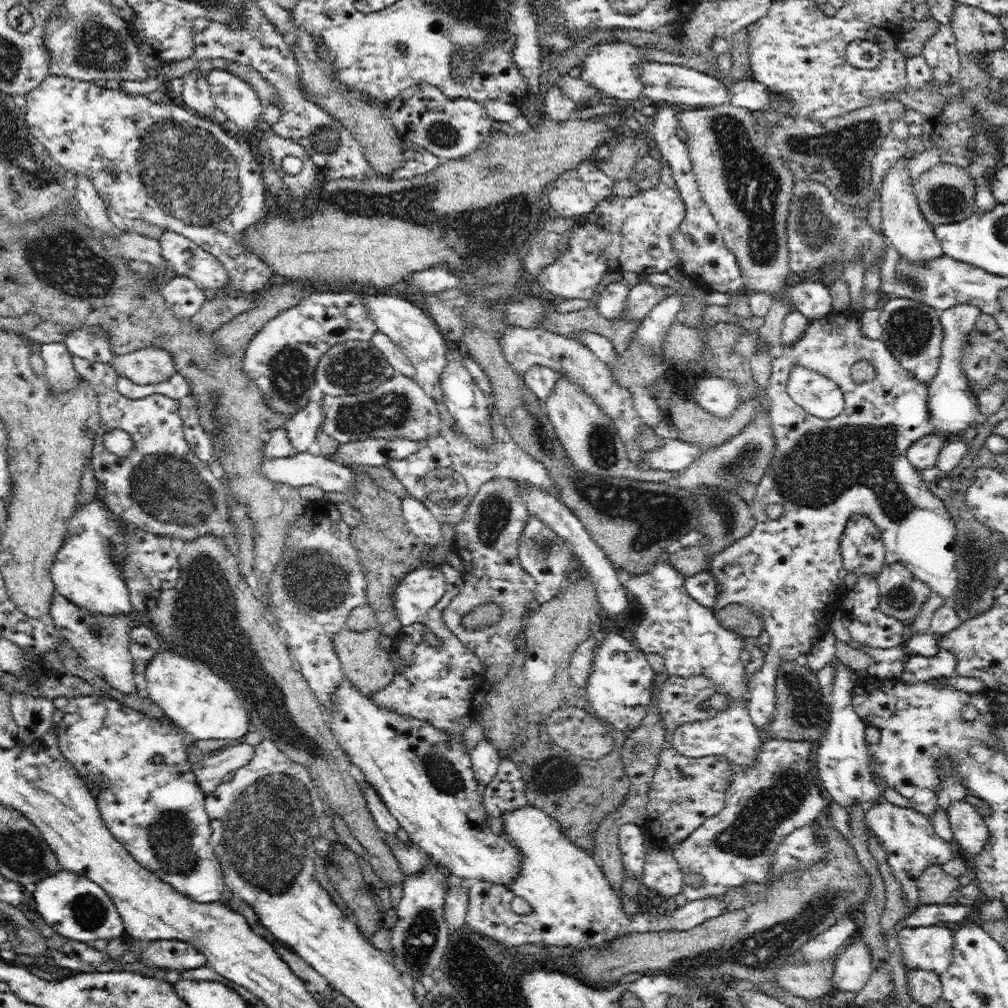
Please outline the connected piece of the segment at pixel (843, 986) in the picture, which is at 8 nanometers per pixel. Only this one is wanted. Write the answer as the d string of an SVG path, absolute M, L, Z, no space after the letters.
M861 940L855 941L838 953L831 982L832 990L857 993L864 988L872 972L867 946Z

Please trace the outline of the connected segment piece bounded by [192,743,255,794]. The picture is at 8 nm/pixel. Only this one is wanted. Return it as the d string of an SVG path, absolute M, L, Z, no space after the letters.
M241 743L215 751L208 758L204 757L201 762L192 765L192 773L196 775L198 787L205 794L212 794L227 774L246 766L254 754L254 746Z

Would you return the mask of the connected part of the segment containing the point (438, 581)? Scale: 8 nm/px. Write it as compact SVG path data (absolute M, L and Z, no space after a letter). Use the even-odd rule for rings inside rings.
M420 564L410 571L393 592L395 615L401 626L429 619L431 608L443 597L446 589L442 569Z

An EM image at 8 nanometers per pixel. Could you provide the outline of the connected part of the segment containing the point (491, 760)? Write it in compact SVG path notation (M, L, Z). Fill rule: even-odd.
M482 738L478 744L469 751L474 779L480 788L485 788L496 777L500 765L500 756L494 745Z

